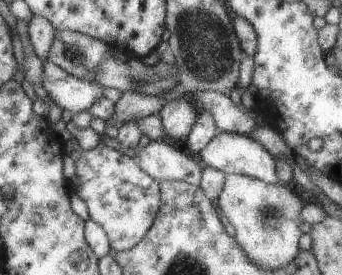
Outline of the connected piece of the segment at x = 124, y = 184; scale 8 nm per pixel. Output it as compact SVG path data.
M101 141L75 158L79 177L77 195L87 204L90 218L108 235L112 253L135 247L151 229L161 207L159 180L141 169L138 160L120 153Z

